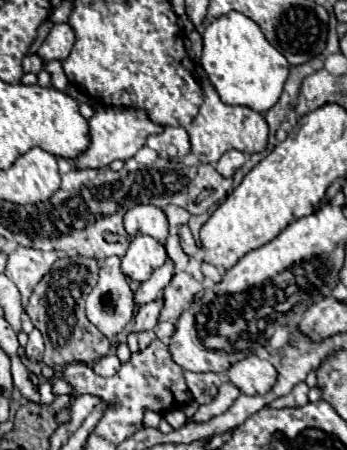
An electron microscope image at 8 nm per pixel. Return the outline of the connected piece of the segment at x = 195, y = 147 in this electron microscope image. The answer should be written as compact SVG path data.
M200 73L198 81L200 81L202 91L204 91L204 103L200 107L200 113L196 115L196 119L188 127L192 153L202 163L214 163L214 161L218 161L222 157L222 153L226 153L230 149L238 149L242 153L264 151L266 143L268 143L268 125L264 121L264 115L256 113L256 111L252 111L248 107L222 103L206 73Z

